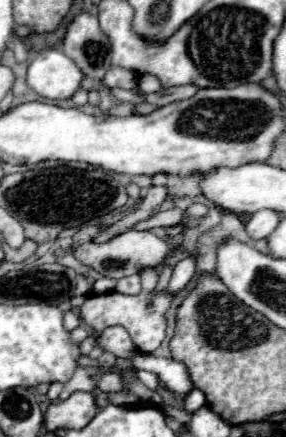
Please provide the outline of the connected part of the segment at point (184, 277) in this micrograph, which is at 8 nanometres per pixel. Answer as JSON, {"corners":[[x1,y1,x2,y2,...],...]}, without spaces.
{"corners":[[192,254,192,256,186,256,184,260,180,260,178,264,176,264,176,268,174,268,174,272,172,272,172,278,170,278,170,282,168,282,168,286,166,286,166,294,168,296,176,296,188,282,190,282,190,278,194,276,194,272,196,272,196,256]]}

